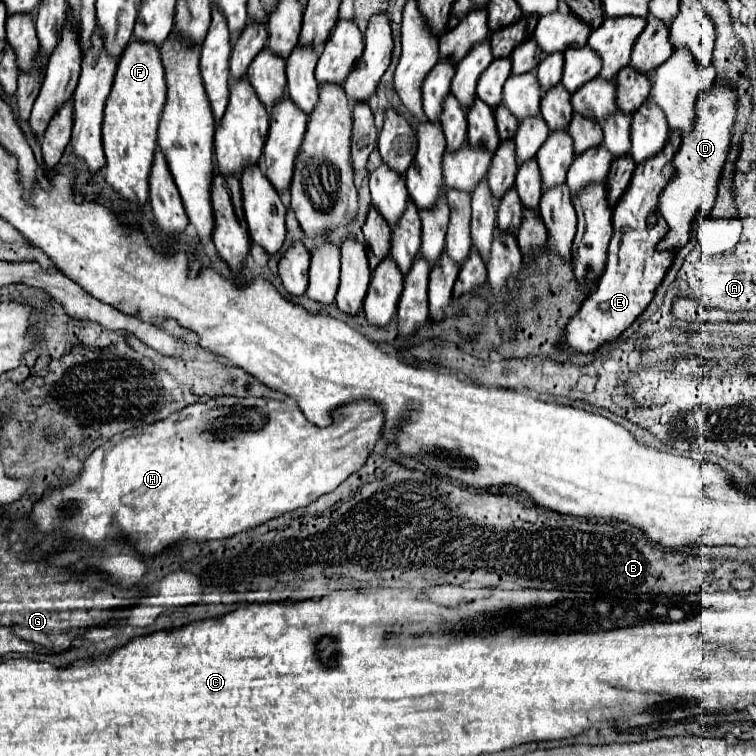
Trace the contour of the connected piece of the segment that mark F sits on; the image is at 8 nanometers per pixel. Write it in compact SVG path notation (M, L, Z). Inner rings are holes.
M131 38L119 58L115 82L105 104L103 148L107 158L107 182L123 198L145 204L149 198L149 170L157 148L157 124L165 106L165 70L155 44Z

